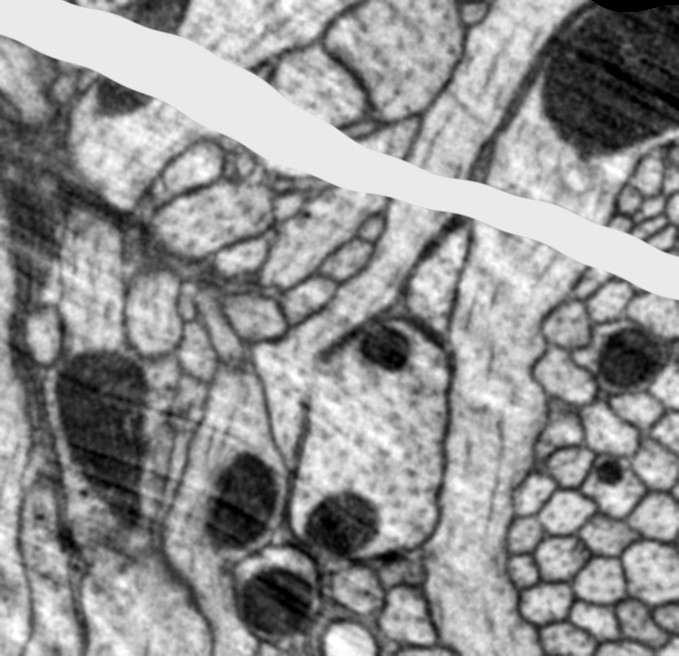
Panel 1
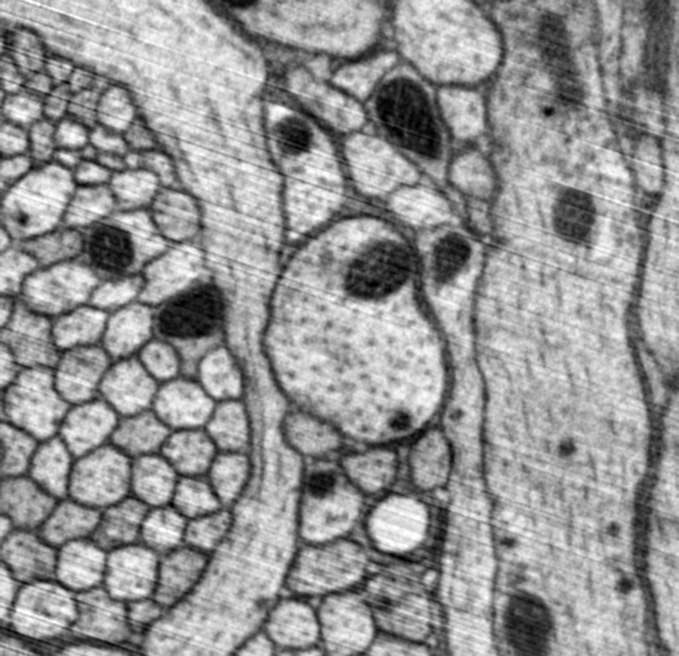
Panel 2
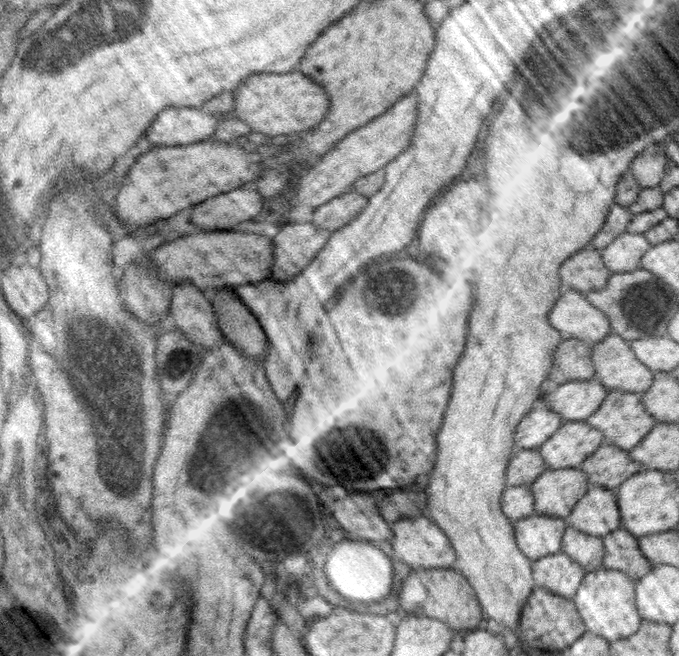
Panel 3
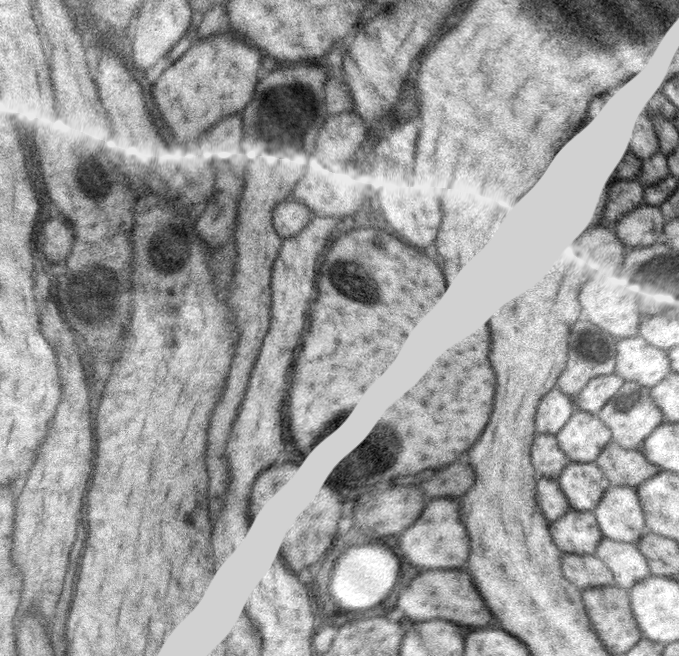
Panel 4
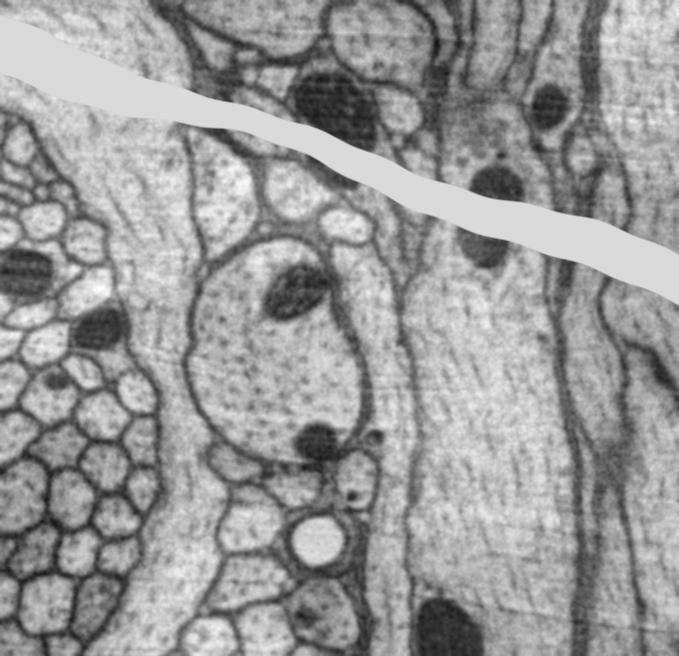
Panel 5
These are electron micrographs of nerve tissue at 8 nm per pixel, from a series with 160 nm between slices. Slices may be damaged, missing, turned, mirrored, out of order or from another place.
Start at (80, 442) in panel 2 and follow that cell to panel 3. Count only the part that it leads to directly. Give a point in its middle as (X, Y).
(661, 447)

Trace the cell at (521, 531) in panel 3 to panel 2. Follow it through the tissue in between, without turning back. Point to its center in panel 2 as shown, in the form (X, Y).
(193, 497)

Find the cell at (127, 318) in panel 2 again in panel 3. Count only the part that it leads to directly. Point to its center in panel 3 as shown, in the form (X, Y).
(618, 370)

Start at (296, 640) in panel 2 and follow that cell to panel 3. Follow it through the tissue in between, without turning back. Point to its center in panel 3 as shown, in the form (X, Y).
(485, 655)

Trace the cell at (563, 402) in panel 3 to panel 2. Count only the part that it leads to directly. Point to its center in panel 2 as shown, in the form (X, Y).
(161, 361)

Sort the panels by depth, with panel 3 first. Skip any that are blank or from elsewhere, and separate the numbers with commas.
3, 1, 4, 5, 2

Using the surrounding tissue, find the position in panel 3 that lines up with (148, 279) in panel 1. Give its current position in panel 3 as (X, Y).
(141, 220)

